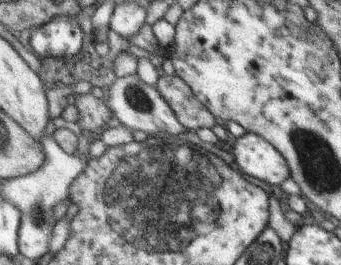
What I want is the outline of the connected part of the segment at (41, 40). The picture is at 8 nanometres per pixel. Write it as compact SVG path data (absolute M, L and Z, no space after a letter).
M58 16L33 29L26 38L39 56L66 59L82 50L84 36L78 18Z

